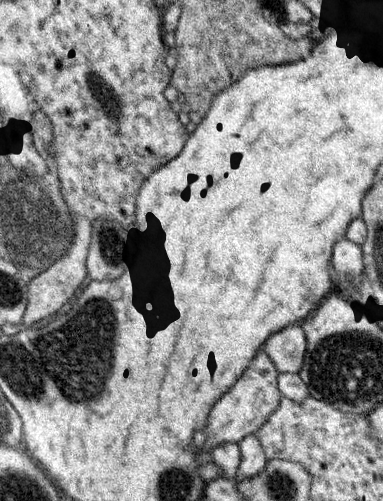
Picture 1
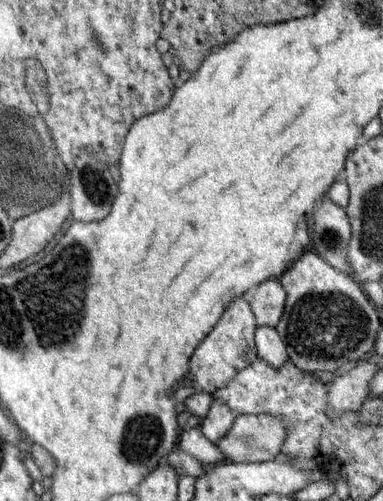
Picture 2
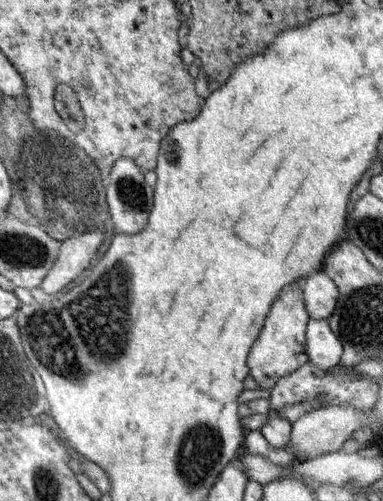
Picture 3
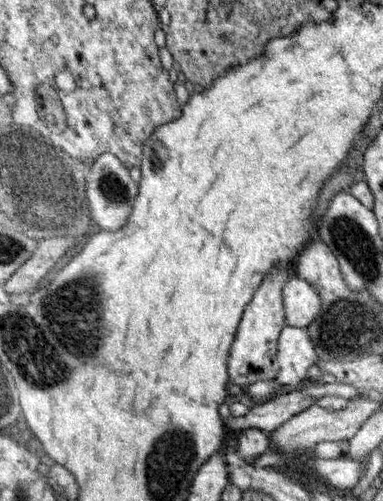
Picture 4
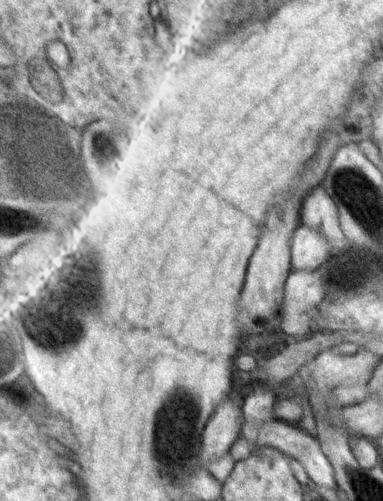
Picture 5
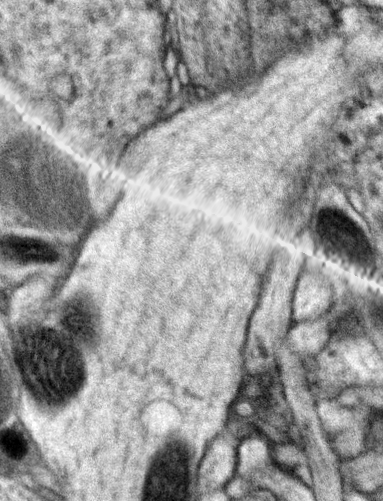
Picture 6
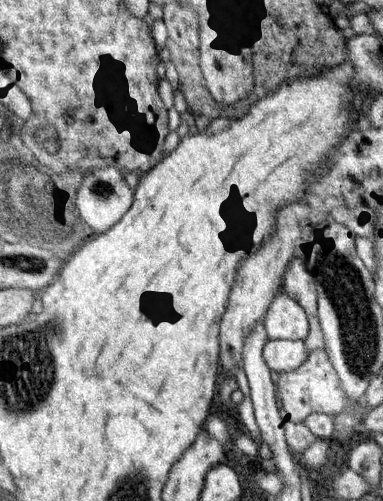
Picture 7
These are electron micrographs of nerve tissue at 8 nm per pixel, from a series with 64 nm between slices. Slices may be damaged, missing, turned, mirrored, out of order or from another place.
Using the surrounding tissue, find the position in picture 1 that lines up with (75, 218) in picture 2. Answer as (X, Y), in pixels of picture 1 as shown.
(94, 272)

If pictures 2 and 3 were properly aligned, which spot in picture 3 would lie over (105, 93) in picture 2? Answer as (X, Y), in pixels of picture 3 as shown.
(134, 108)

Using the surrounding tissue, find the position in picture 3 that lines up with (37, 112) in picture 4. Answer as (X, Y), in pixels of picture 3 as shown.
(59, 113)

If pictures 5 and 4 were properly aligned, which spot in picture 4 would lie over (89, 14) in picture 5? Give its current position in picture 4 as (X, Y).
(96, 42)

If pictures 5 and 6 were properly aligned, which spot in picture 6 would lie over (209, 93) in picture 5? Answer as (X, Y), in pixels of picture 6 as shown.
(205, 131)

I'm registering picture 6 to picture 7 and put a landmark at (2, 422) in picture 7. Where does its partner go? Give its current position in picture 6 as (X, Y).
(36, 422)

